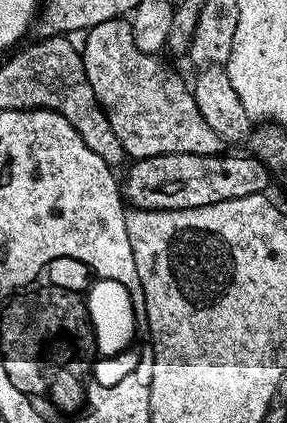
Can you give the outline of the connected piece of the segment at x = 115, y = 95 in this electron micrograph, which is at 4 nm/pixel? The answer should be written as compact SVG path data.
M111 18L97 26L91 26L83 35L84 46L82 42L82 53L84 55L84 67L86 68L86 80L90 80L90 88L94 88L94 96L98 100L98 104L103 108L104 115L110 120L110 128L114 130L114 136L118 136L118 140L122 144L125 155L129 159L153 158L159 154L218 154L221 153L222 143L218 135L214 132L214 128L210 128L210 124L206 124L206 120L202 120L202 112L198 112L198 104L195 96L192 95L189 83L184 83L170 67L164 62L159 62L160 58L155 54L147 54L138 50L138 45L134 42L132 35L132 23L124 18Z

